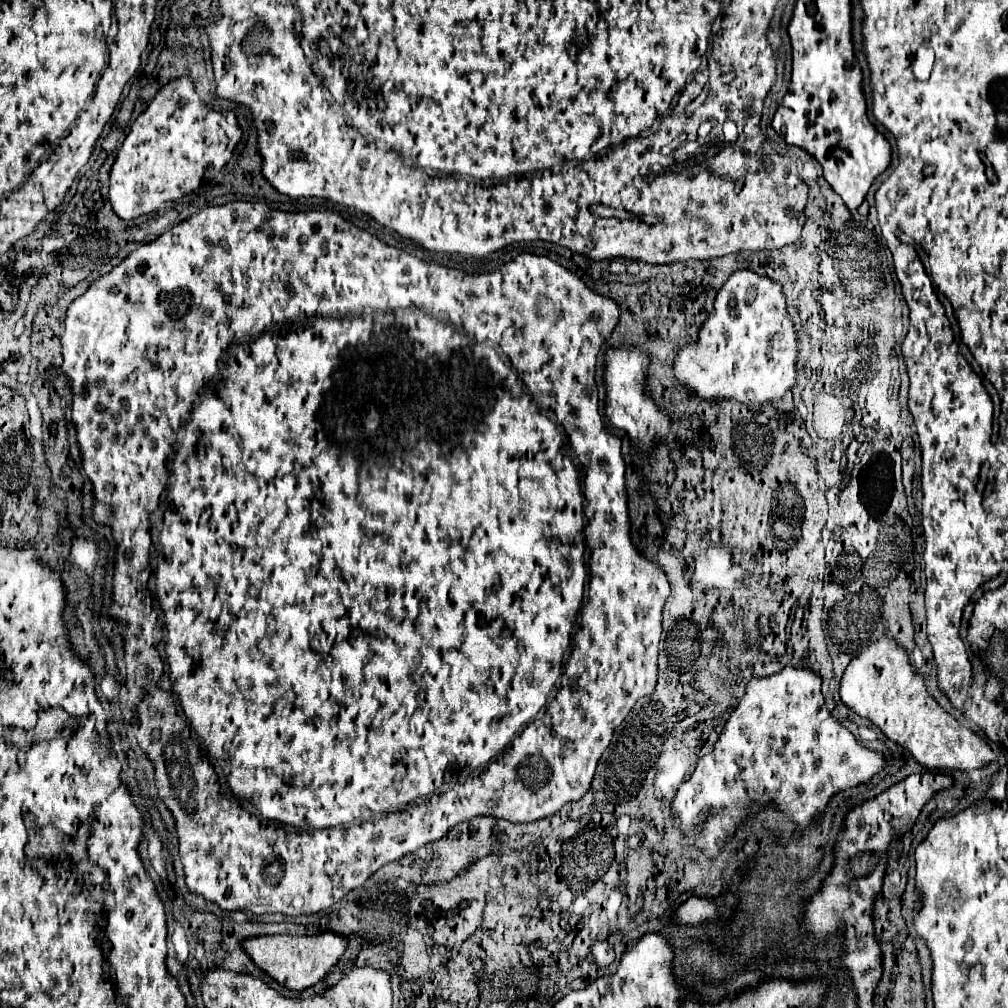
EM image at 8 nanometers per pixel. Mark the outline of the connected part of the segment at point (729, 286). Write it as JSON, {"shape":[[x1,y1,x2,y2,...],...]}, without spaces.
{"shape":[[742,269,732,273,718,291,696,341,676,349,672,363,674,389,686,389,690,399,708,405,728,399,740,405,774,403,796,385,800,375,798,355,798,331,788,315,782,285,752,269]]}

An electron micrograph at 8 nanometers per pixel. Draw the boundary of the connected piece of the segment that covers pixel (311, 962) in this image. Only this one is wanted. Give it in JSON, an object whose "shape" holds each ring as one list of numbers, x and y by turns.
{"shape":[[324,931,312,937,292,937,292,935,264,935,264,937,250,937,248,941,242,943,246,953,252,957,252,961,266,971,274,981,280,985,294,989,294,991,304,991,318,981,322,981,344,957,348,951,348,937]]}

